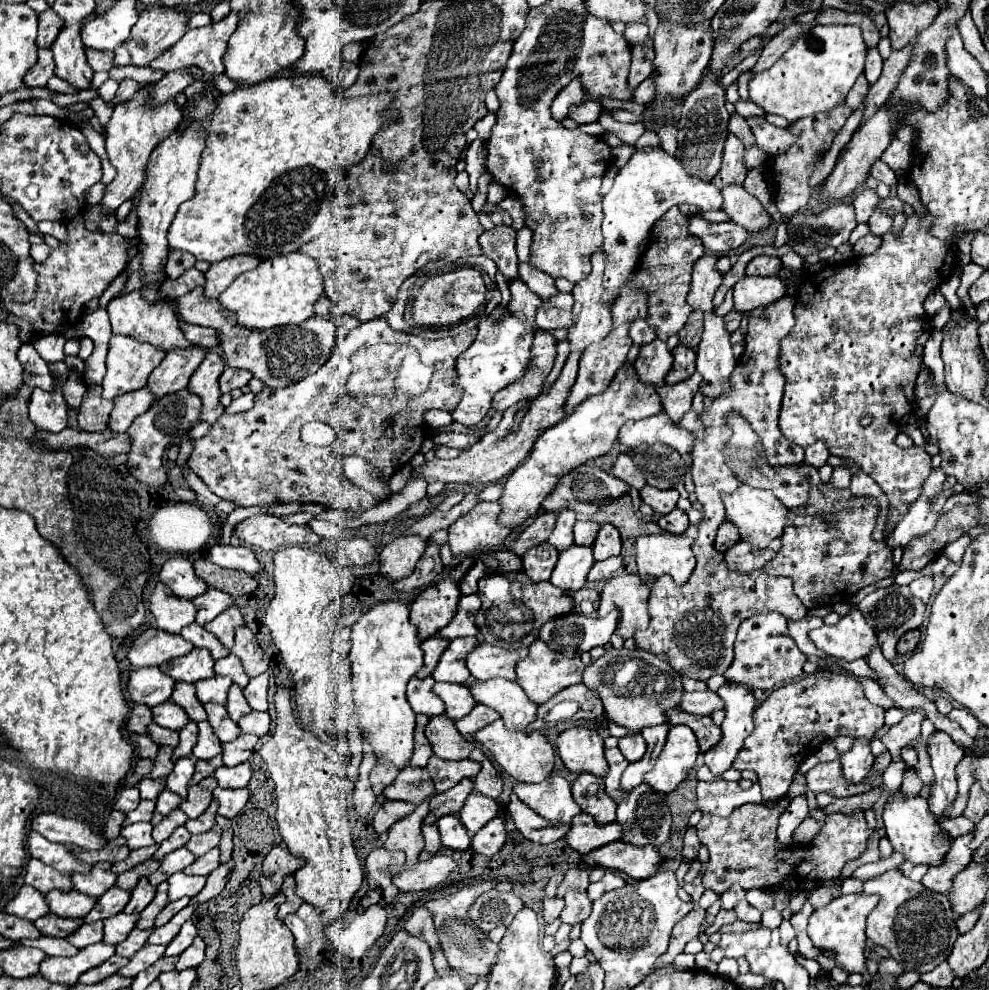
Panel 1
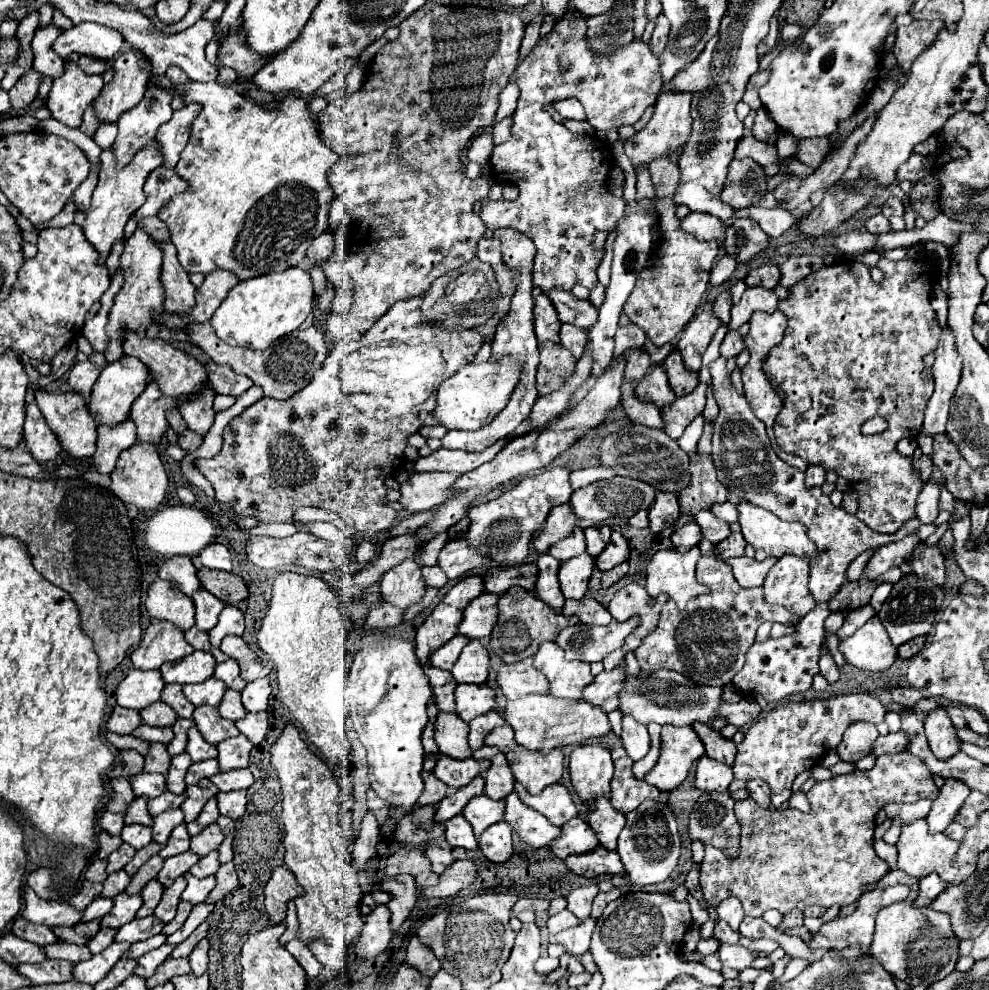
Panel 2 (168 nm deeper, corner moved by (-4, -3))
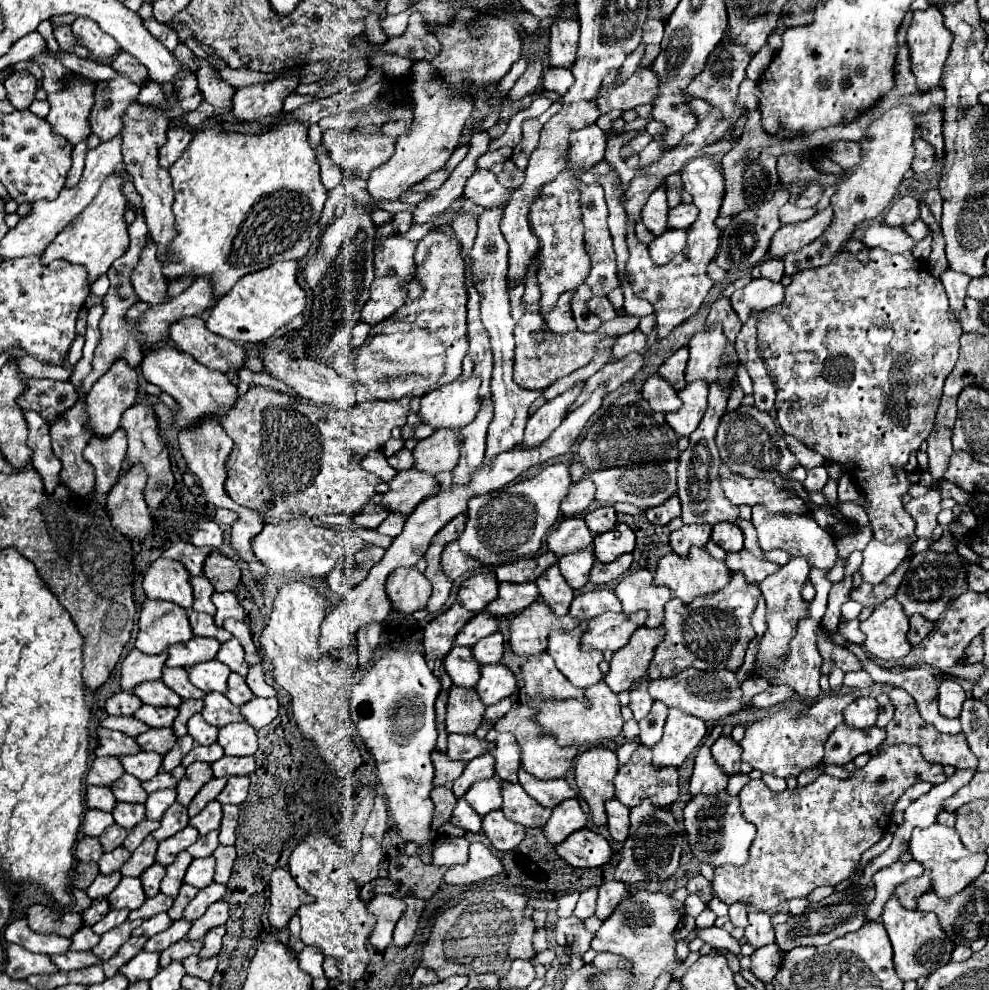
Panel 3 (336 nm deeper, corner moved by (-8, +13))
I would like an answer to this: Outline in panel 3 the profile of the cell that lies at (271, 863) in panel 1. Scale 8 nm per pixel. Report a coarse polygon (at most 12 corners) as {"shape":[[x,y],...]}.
{"shape":[[273,870],[269,922],[285,928],[299,906],[313,900],[291,872]]}

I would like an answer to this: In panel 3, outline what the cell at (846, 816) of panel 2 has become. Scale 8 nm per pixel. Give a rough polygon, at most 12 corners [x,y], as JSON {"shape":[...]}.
{"shape":[[881,748],[845,780],[739,792],[757,828],[713,892],[773,912],[857,872],[941,764]]}

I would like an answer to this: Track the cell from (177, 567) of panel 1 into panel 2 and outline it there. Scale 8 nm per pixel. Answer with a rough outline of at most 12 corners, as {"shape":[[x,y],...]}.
{"shape":[[187,556],[169,558],[159,578],[187,596],[201,588]]}

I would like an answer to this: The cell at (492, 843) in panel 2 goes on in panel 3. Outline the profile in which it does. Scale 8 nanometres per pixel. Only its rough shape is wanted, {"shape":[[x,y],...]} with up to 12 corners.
{"shape":[[501,810],[483,816],[483,832],[497,850],[513,850],[525,828]]}

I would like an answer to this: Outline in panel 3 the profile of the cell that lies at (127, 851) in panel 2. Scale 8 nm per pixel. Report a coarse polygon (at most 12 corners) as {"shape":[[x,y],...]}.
{"shape":[[113,824],[99,836],[105,852],[123,846],[127,832]]}

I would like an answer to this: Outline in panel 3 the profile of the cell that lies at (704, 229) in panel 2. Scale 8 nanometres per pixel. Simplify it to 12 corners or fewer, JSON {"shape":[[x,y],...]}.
{"shape":[[695,204],[669,210],[669,228],[689,228],[697,220]]}

